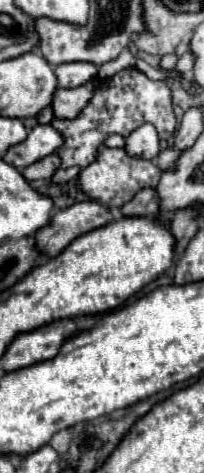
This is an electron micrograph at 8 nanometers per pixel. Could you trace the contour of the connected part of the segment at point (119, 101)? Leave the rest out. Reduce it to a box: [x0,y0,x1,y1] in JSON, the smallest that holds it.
[52,67,176,183]

